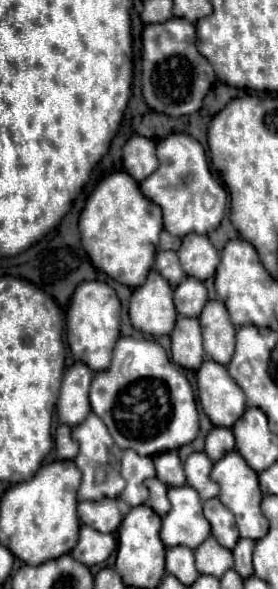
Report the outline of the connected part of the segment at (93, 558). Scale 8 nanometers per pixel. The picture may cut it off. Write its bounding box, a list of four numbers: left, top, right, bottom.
[70,525,116,567]

